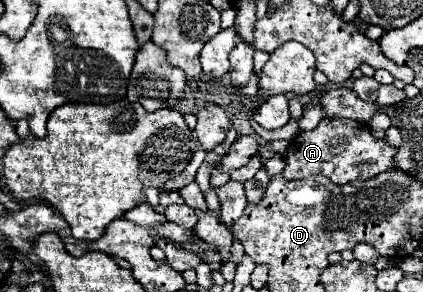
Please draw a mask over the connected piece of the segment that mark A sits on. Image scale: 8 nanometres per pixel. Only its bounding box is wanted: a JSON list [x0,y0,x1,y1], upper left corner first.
[283,118,397,184]

